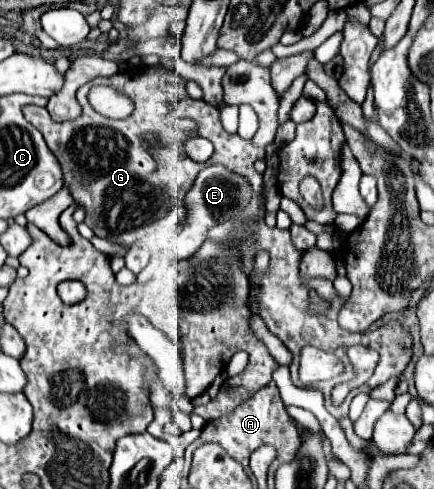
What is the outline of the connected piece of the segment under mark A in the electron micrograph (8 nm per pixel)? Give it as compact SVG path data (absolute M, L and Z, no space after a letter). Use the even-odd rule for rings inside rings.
M270 381L268 385L264 385L260 391L256 391L252 397L248 397L244 403L240 403L232 413L228 413L228 417L220 417L216 421L208 421L202 429L202 435L186 449L186 455L192 457L192 451L198 449L204 443L218 443L226 449L226 453L230 457L234 457L246 471L250 471L248 461L250 455L260 447L260 445L272 445L276 447L278 455L276 461L272 463L272 467L278 467L282 463L288 463L296 457L296 451L300 447L300 435L298 429L292 421L292 417L286 413L284 403L280 401L280 393L274 381Z

